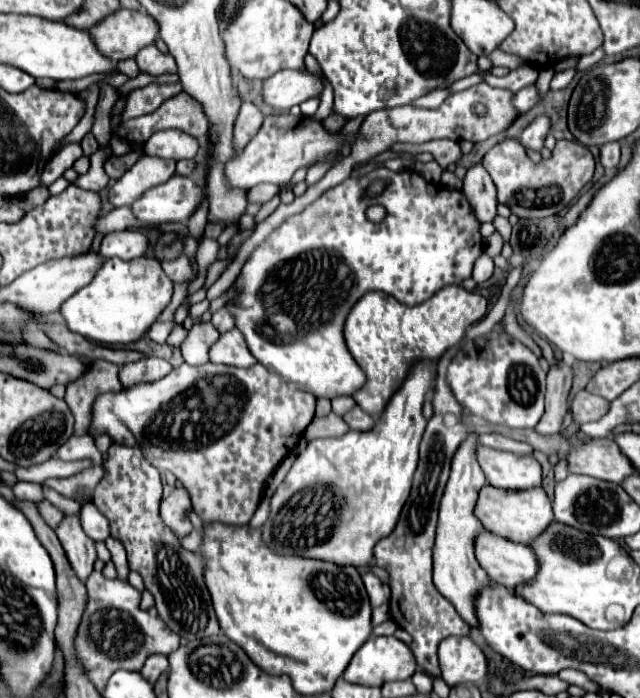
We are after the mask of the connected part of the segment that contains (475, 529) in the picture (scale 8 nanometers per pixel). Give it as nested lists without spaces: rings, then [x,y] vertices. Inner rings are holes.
[[[470,435],[458,447],[458,451],[452,459],[450,479],[446,483],[442,503],[440,503],[440,519],[438,519],[436,545],[434,545],[434,585],[446,599],[450,599],[450,603],[456,607],[456,611],[472,627],[476,627],[474,599],[476,599],[478,591],[490,583],[486,571],[480,567],[480,563],[474,555],[474,541],[476,541],[476,535],[482,531],[482,523],[480,523],[480,519],[476,519],[474,507],[476,507],[480,487],[486,485],[484,473],[478,467],[476,457],[474,457],[476,445],[478,445],[478,435]]]

